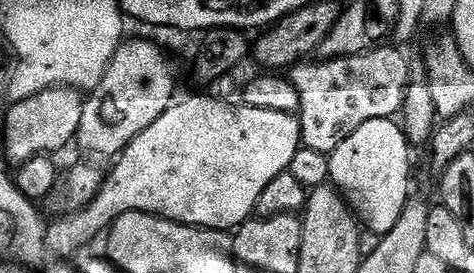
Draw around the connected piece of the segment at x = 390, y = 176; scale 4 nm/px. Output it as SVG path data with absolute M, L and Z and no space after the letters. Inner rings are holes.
M373 118L355 126L339 146L329 151L330 177L339 194L360 219L361 225L375 236L392 229L412 195L410 189L410 146L406 134L394 118Z

